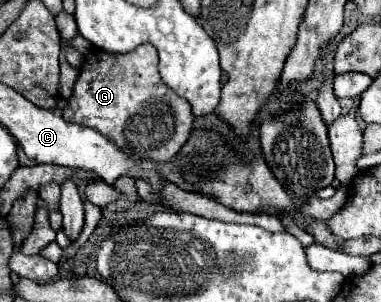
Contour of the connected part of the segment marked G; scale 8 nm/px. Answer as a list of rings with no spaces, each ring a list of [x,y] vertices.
[[[150,43],[138,45],[124,55],[100,53],[100,49],[92,47],[84,55],[74,93],[62,115],[70,123],[100,131],[126,153],[150,157],[160,163],[170,161],[182,149],[194,123],[188,101],[164,85],[158,73],[158,53]]]

